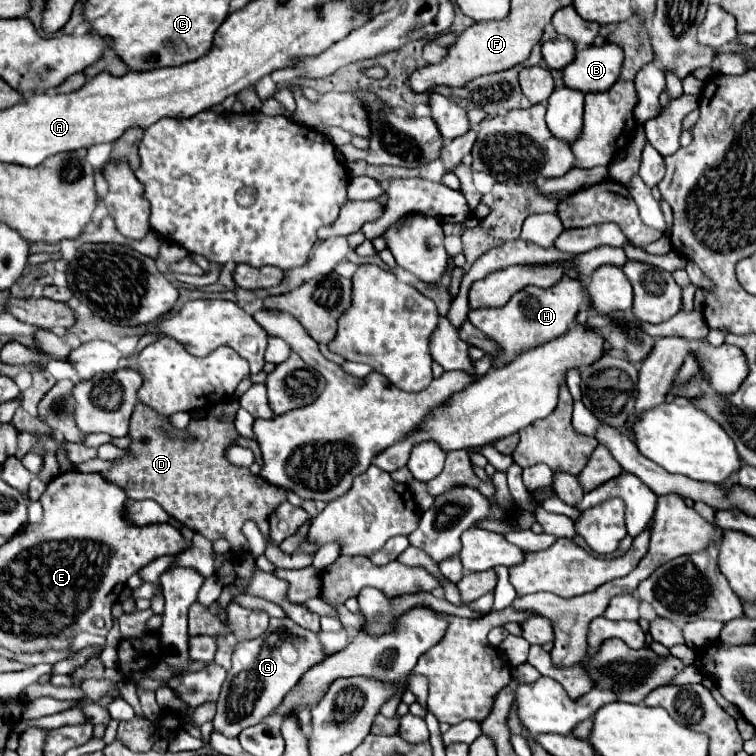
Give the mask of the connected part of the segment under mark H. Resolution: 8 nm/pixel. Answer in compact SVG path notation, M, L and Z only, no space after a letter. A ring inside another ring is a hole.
M562 275L562 279L548 289L540 289L534 285L520 289L510 297L510 301L504 307L470 311L468 321L476 329L484 331L502 349L504 359L494 359L492 367L502 367L504 363L510 363L516 355L528 349L534 349L542 343L548 343L556 337L562 337L574 323L576 313L580 311L580 305L586 301L582 287L584 287L584 281L580 277Z

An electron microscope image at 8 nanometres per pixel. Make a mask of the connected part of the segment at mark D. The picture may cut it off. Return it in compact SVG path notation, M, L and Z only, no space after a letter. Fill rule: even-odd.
M232 397L216 405L206 419L192 421L186 431L194 437L194 441L190 445L182 445L178 429L174 429L166 417L138 403L130 421L130 437L134 441L128 449L132 455L116 459L114 467L110 471L102 471L102 475L104 479L118 483L132 499L158 501L160 505L164 505L164 511L168 515L178 519L188 529L202 533L210 541L226 539L234 555L242 555L248 551L248 539L244 537L242 527L246 521L254 521L266 539L264 555L276 567L300 569L312 565L310 555L298 551L286 555L270 539L269 516L272 509L286 501L286 489L270 485L262 477L254 477L246 467L230 465L224 457L224 449L238 435L234 429L234 415L238 407L238 399ZM160 429L166 429L170 435L162 435Z

